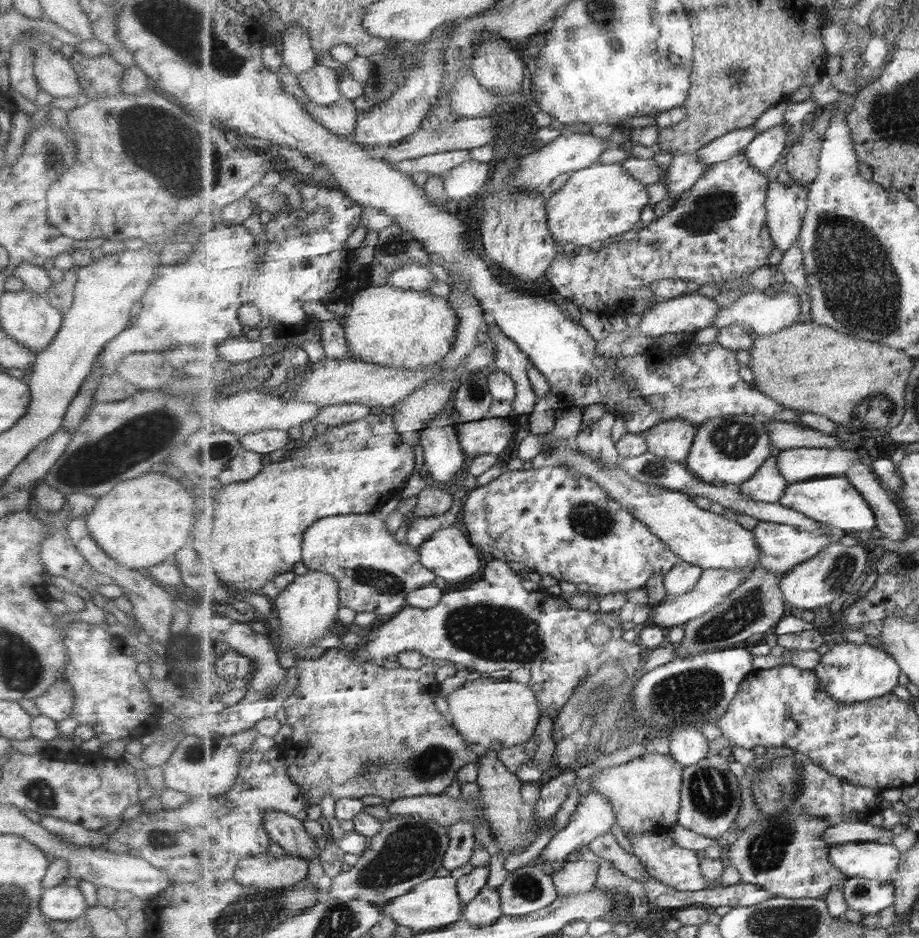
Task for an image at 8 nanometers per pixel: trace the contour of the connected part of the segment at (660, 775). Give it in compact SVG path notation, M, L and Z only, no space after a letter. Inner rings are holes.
M650 747L640 757L614 767L601 769L595 774L589 789L604 794L614 806L616 822L625 834L646 832L665 833L678 824L682 808L684 766L670 754L659 754Z

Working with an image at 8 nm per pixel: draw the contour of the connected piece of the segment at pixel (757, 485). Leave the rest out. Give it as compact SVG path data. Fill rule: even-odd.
M771 456L762 469L755 474L751 481L741 485L741 491L751 499L765 503L780 503L787 492L787 479L779 473L777 458Z

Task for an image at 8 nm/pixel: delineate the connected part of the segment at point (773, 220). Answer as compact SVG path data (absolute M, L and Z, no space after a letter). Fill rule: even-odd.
M778 181L770 183L766 200L768 225L775 248L783 252L795 246L802 232L804 217L799 216L797 204L799 200L794 188Z

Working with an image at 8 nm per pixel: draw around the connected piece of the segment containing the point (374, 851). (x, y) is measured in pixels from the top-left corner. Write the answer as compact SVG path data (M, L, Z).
M411 815L391 816L383 822L381 832L371 838L370 847L357 863L332 879L331 899L341 902L365 900L384 906L394 898L411 892L428 878L435 877L449 847L447 828L438 822Z

